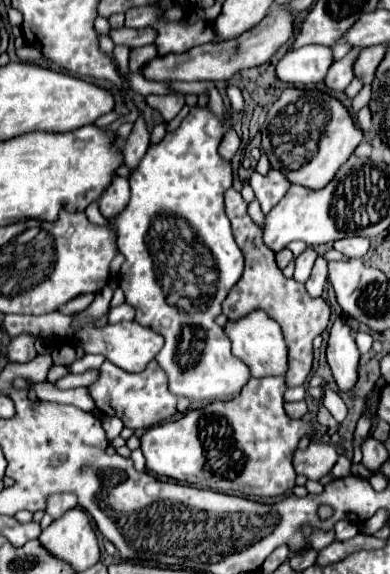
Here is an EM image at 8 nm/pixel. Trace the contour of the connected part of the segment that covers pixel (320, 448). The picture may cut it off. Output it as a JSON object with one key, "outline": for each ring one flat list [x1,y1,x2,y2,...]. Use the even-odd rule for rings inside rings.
{"outline":[[312,441,306,451,296,449,294,469,296,469,296,473,306,475,308,479,322,479,332,471,338,457,340,455,338,455,336,447,332,447,330,443]]}

